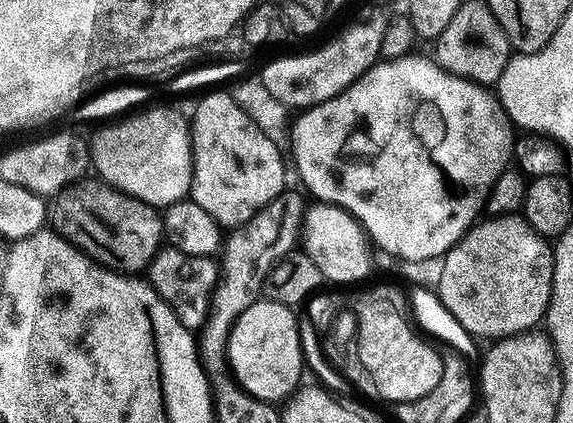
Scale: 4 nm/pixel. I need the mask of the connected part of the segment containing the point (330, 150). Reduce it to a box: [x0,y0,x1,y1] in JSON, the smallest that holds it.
[288,55,512,260]

